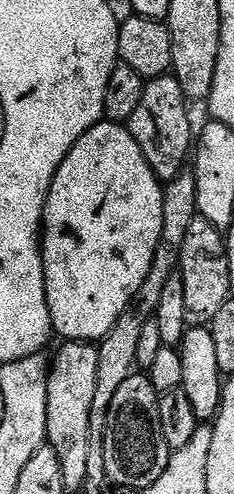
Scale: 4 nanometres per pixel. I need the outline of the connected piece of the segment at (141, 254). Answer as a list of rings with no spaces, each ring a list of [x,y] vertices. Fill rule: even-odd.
[[[103,121],[72,145],[68,157],[56,169],[40,232],[46,300],[55,336],[63,335],[61,338],[71,343],[93,344],[116,325],[120,313],[128,309],[132,297],[144,285],[148,269],[152,269],[156,245],[160,245],[160,233],[164,229],[165,196],[163,180],[152,173],[129,126]]]

